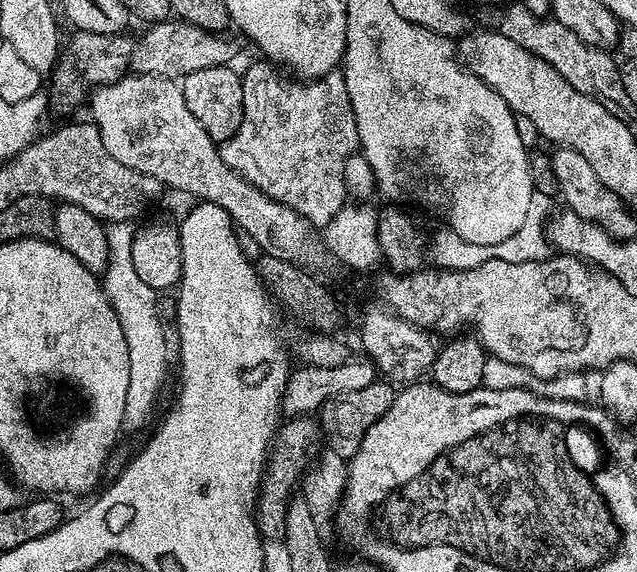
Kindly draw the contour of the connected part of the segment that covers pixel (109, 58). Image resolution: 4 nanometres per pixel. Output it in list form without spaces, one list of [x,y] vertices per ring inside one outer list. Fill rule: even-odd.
[[[76,30],[73,38],[66,42],[66,49],[61,53],[51,75],[52,90],[50,98],[53,103],[60,106],[85,105],[89,97],[89,88],[101,87],[107,83],[115,83],[122,72],[127,71],[134,49],[133,39],[128,39],[127,33],[99,34]],[[120,70],[122,70],[120,72]],[[84,85],[90,86],[88,89]]]

